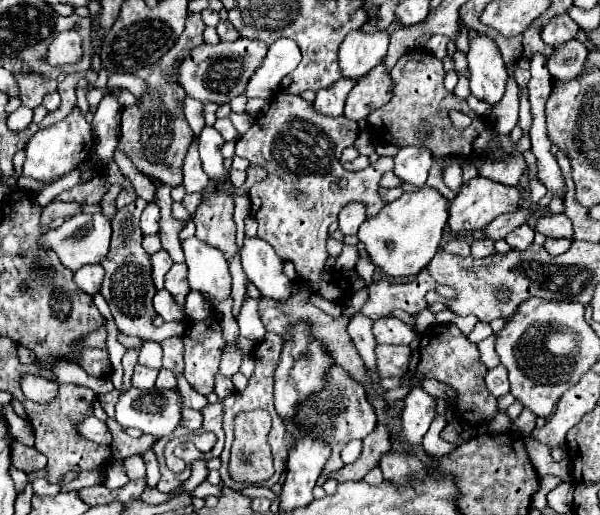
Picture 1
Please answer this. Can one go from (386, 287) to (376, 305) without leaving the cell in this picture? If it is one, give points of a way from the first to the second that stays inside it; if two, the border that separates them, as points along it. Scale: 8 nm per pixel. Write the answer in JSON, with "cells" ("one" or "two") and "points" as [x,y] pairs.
{"cells":"one","points":[[383,297]]}

